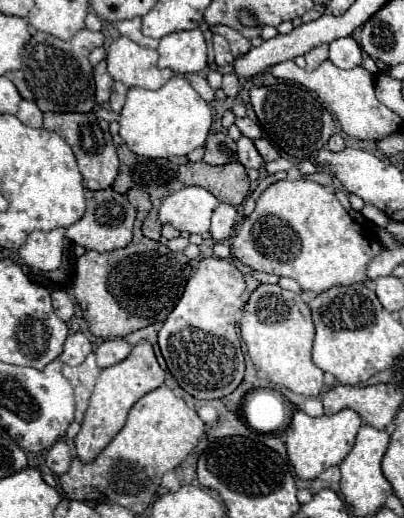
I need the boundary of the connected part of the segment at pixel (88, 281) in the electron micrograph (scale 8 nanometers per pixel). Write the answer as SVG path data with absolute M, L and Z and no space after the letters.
M129 189L125 195L129 203L137 207L131 245L109 253L87 251L75 261L75 285L73 285L75 299L83 311L89 331L95 337L103 337L103 339L127 337L137 329L149 327L149 321L141 321L141 319L165 321L167 315L173 311L173 307L177 305L177 301L181 299L185 283L191 275L189 259L183 253L173 253L163 243L151 241L141 235L141 223L151 209L149 195L141 189Z

